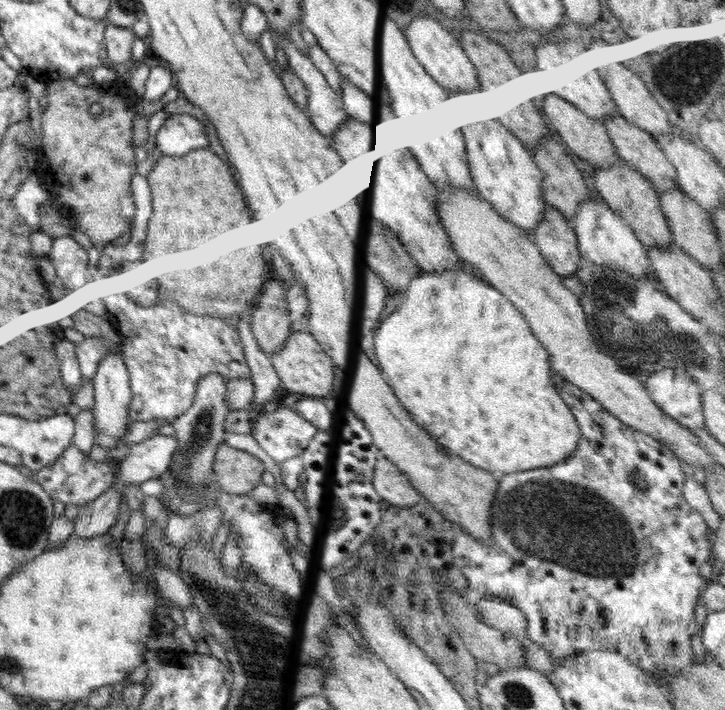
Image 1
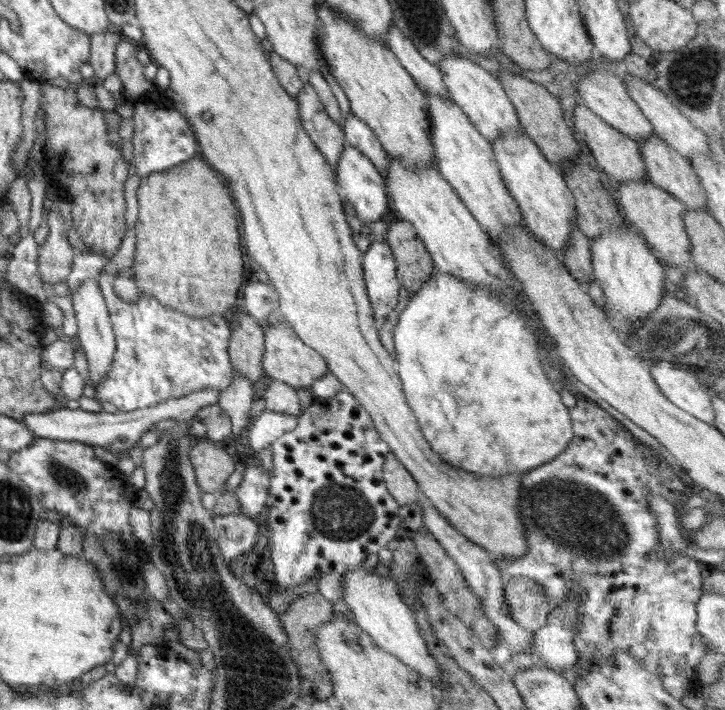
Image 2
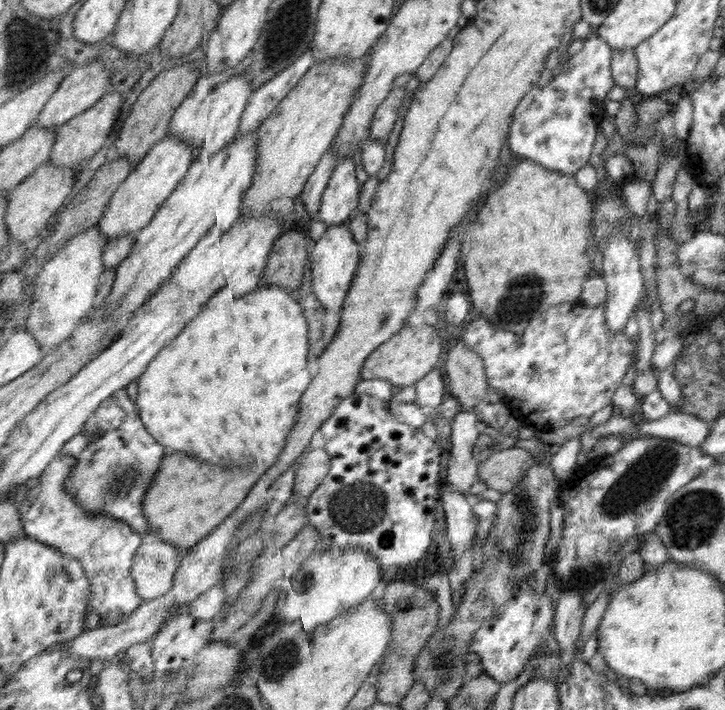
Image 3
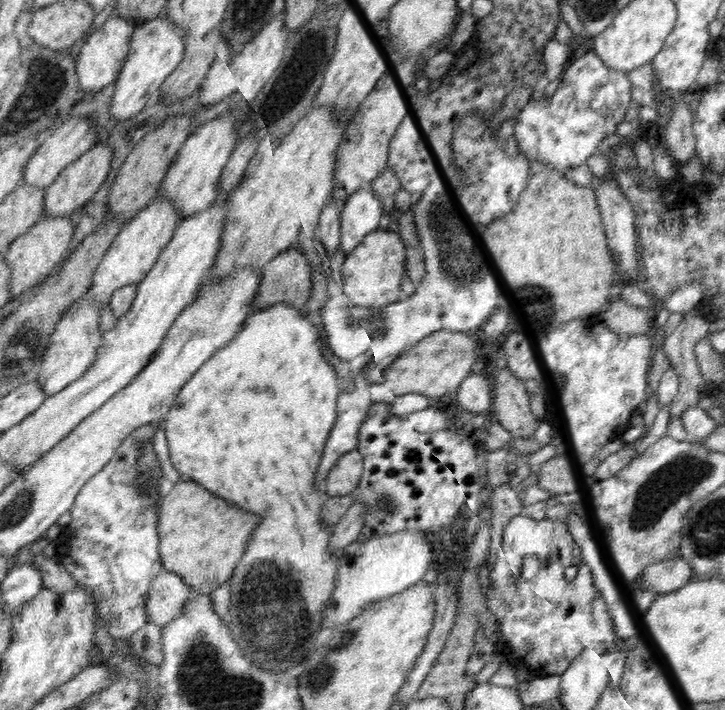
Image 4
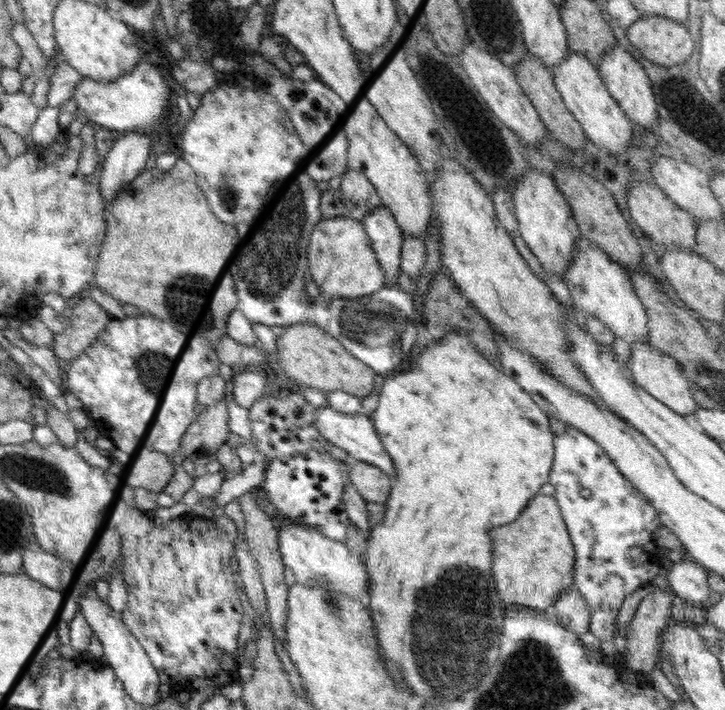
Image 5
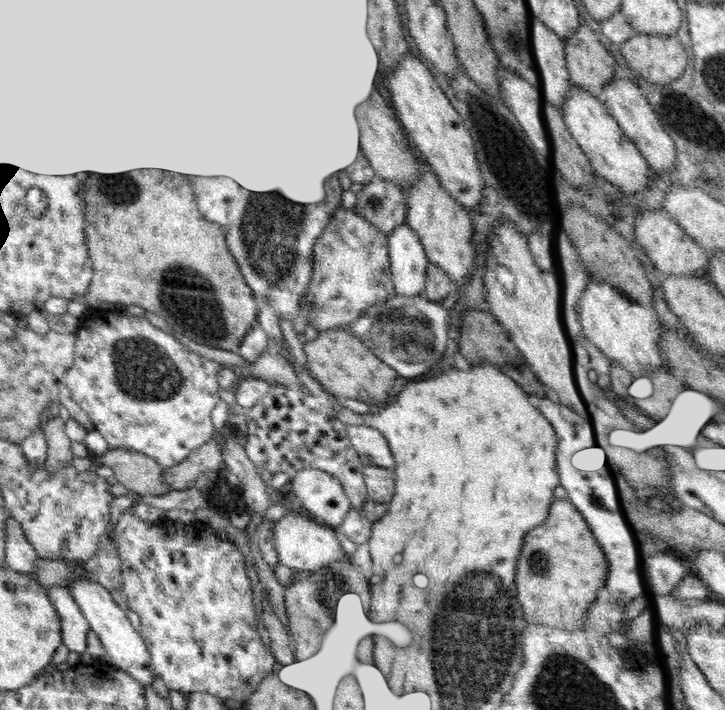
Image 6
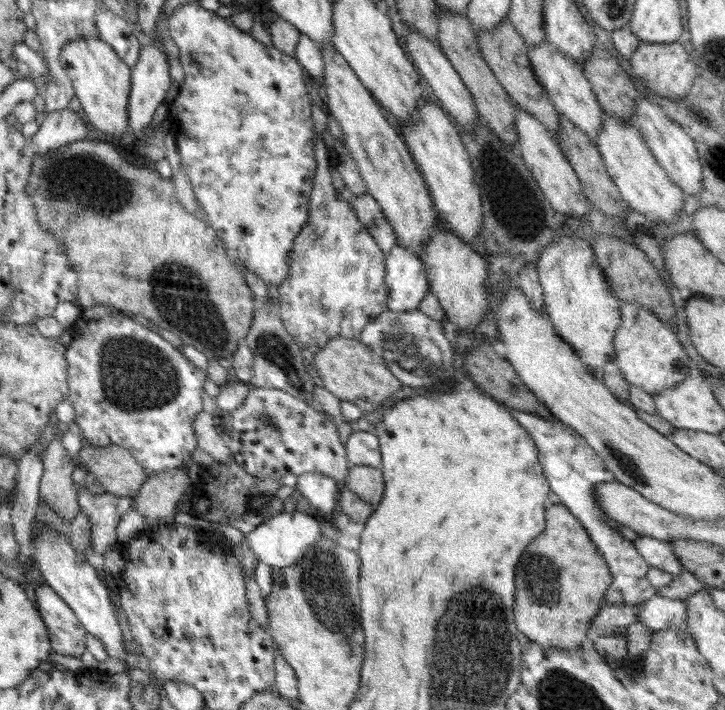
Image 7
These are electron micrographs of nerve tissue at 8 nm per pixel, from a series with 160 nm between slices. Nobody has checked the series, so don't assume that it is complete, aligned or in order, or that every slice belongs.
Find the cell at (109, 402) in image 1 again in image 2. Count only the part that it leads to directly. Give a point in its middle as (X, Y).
(98, 339)

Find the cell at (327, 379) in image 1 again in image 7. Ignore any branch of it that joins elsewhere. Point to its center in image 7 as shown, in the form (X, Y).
(350, 371)

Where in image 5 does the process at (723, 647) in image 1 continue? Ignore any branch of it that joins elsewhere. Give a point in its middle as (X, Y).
(688, 580)

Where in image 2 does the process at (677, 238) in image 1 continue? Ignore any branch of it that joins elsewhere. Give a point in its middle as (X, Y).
(714, 251)

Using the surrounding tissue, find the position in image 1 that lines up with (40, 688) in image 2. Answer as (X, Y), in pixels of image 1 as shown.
(51, 697)

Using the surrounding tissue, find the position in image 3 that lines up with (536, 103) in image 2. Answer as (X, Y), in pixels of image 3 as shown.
(178, 70)

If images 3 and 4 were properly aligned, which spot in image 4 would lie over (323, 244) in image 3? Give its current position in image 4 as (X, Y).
(350, 257)

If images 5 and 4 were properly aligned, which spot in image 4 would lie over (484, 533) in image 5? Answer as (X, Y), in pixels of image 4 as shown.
(237, 525)

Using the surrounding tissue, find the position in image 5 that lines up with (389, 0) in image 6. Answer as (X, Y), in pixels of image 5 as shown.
(390, 9)

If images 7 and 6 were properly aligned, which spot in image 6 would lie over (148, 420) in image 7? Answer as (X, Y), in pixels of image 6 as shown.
(152, 419)

